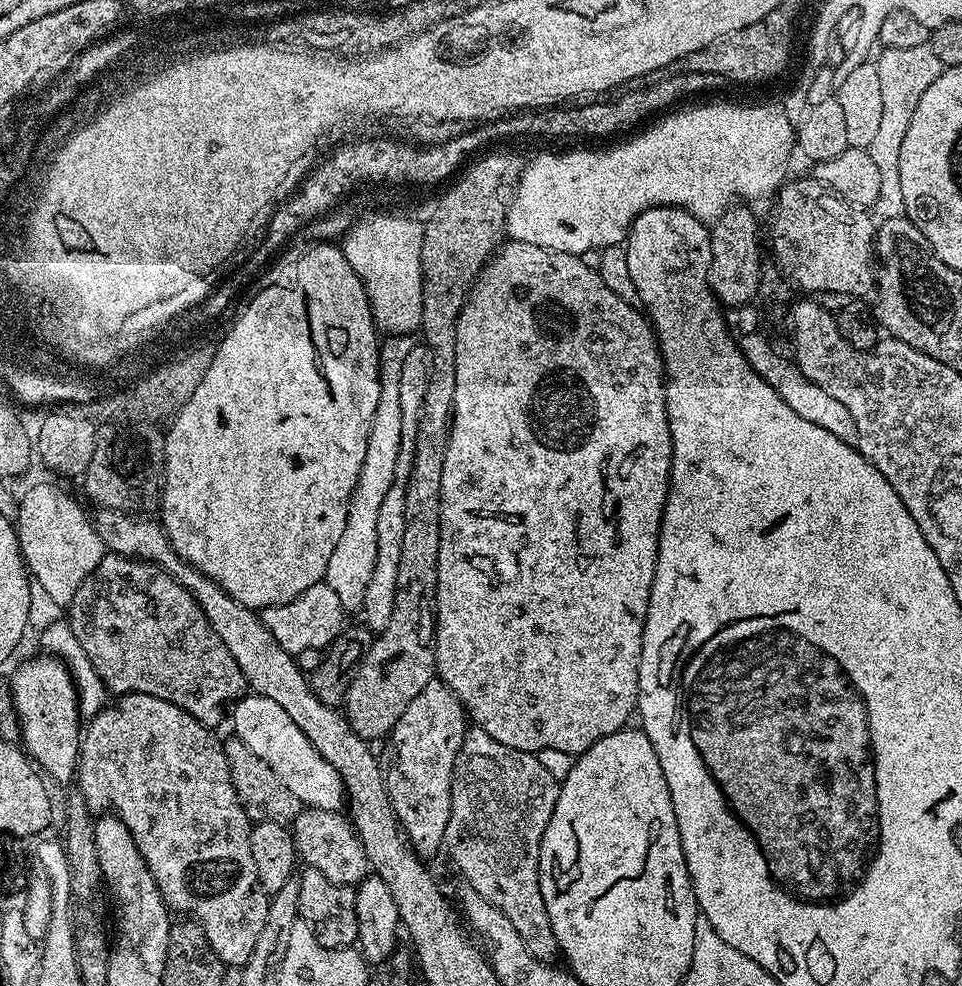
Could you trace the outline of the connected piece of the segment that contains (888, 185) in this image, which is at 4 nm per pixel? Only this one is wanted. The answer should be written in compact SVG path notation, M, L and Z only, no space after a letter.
M931 43L903 50L884 48L881 53L880 60L875 61L875 66L882 90L882 118L874 142L870 142L867 149L870 158L874 158L874 167L878 169L879 175L878 198L874 205L874 212L880 220L889 220L904 215L902 177L898 170L898 157L902 154L906 129L910 126L910 118L914 118L914 110L918 110L918 101L922 99L922 94L926 94L934 78L940 76L942 65L934 54Z

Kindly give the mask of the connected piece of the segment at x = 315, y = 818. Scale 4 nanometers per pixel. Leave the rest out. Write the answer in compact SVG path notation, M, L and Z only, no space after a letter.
M301 807L300 813L290 825L290 831L292 841L296 844L297 857L307 867L326 874L330 882L357 886L370 875L362 838L356 833L353 821L341 811L331 812L321 808Z

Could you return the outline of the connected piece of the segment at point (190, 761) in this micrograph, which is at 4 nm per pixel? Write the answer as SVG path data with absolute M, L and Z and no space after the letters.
M130 692L113 700L116 701L113 704L111 701L107 706L101 708L99 714L91 717L83 729L80 741L80 759L75 774L75 779L80 780L78 790L84 795L86 806L93 814L100 814L110 809L111 815L118 817L127 826L146 862L146 866L150 870L150 874L154 874L154 882L158 882L158 890L162 894L164 903L173 913L185 912L183 914L185 917L195 918L201 930L204 931L207 942L213 948L214 954L229 969L240 970L244 964L249 962L258 934L261 933L262 926L265 925L270 896L258 882L258 870L254 870L254 854L250 854L250 834L252 833L253 821L248 819L246 810L234 790L234 782L228 769L224 745L219 739L216 741L212 737L215 736L213 729L206 727L202 722L198 722L190 714L186 714L186 710L182 710L162 698L154 698L150 694Z

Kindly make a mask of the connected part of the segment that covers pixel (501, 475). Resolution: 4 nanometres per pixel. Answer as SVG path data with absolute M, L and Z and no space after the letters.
M509 239L501 243L496 255L484 265L464 309L460 311L456 327L456 373L454 374L454 406L452 407L452 427L448 434L446 462L442 462L442 510L440 511L440 541L438 542L438 586L436 587L436 670L439 679L464 703L464 711L475 727L486 730L494 742L510 746L519 752L539 754L542 750L566 750L573 758L580 755L594 742L619 732L633 719L638 708L640 694L640 659L642 658L642 634L650 602L650 590L654 582L654 570L658 562L658 542L660 523L664 517L664 507L668 497L668 486L672 482L672 439L666 414L664 397L664 359L660 357L660 346L647 316L639 307L626 303L606 282L602 282L599 271L587 264L587 259L571 256L569 252L550 250L534 246L530 242Z

